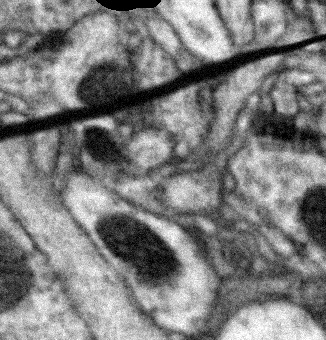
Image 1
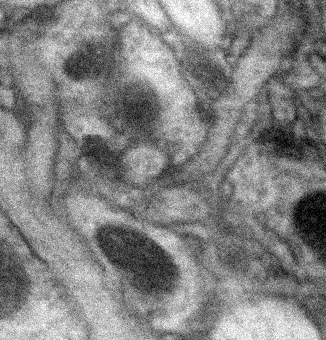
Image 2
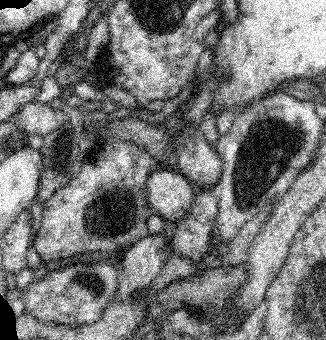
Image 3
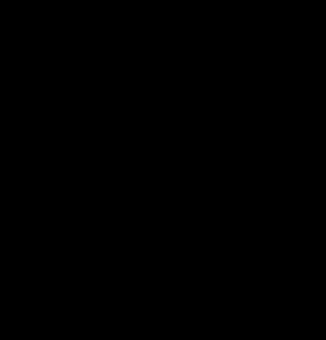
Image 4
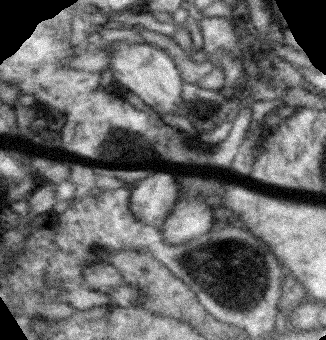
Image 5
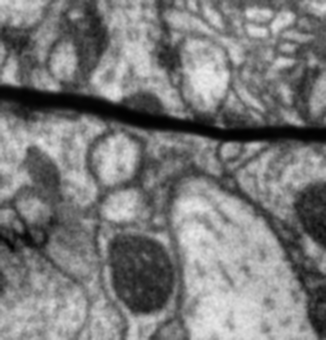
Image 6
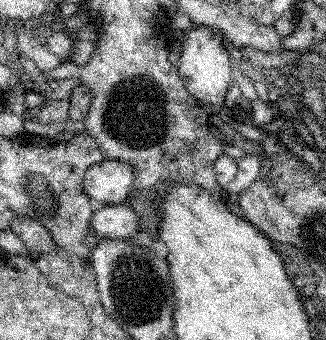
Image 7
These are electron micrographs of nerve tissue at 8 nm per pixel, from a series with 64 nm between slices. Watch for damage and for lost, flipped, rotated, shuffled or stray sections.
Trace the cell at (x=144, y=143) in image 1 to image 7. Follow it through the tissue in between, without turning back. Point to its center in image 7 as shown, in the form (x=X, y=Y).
(x=111, y=182)

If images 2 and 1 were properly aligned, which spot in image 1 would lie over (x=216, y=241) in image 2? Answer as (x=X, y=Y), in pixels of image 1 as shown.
(x=219, y=235)

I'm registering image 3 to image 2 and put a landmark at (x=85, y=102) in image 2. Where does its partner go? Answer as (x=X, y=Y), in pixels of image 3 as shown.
(x=125, y=266)

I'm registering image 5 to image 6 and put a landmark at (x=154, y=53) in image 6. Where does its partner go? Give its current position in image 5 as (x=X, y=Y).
(x=103, y=97)

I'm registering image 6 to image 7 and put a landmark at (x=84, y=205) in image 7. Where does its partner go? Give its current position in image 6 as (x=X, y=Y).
(x=84, y=190)

